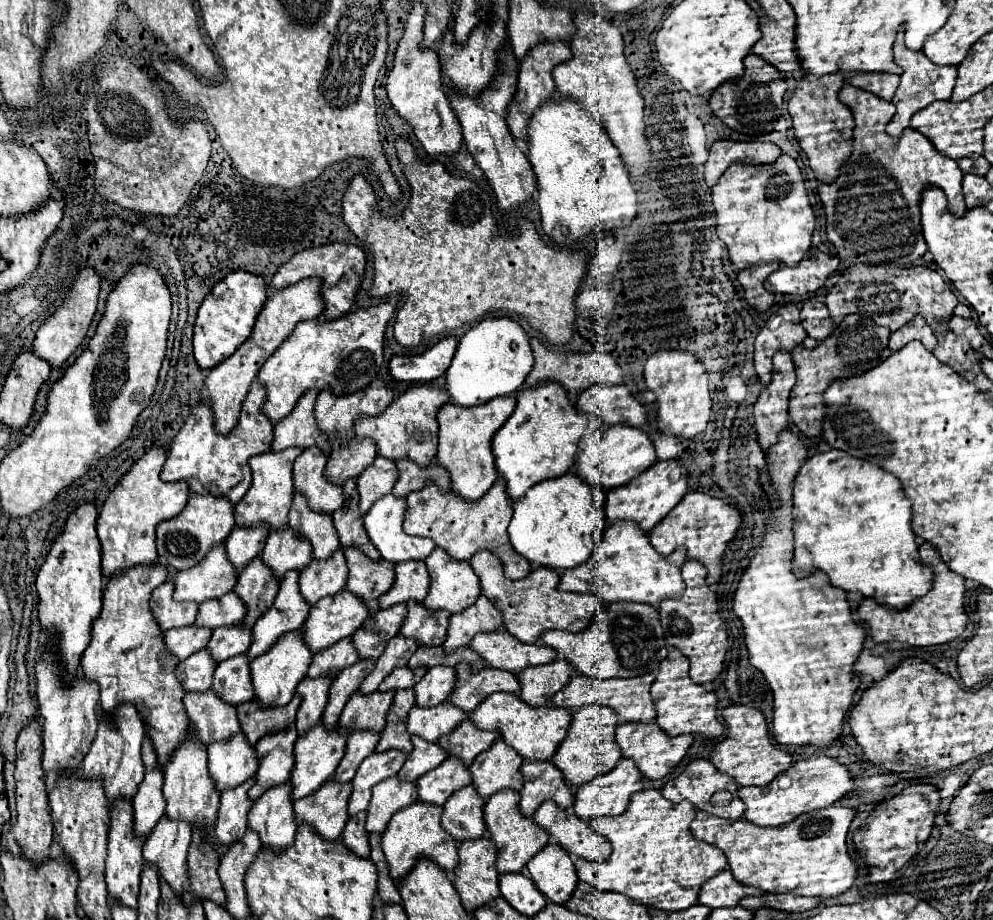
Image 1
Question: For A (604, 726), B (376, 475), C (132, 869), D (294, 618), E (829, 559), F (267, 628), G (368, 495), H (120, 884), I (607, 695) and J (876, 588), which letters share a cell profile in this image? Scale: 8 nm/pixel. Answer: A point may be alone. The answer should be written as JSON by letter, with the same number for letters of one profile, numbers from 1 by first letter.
{"A":1,"B":2,"C":3,"D":4,"E":5,"F":4,"G":2,"H":3,"I":6,"J":5}

